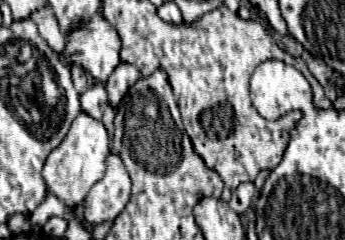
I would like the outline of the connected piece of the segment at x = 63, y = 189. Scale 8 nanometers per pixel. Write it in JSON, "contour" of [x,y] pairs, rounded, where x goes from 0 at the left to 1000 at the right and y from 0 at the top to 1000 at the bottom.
{"contour":[[[229,471],[217,504],[206,513],[206,538],[194,546],[188,579],[159,613],[125,704],[119,738],[130,746],[136,804],[177,829],[200,871],[217,871],[235,854],[258,804],[258,788],[304,729],[304,671],[316,654],[316,563],[293,504],[275,504],[270,488]]]}

